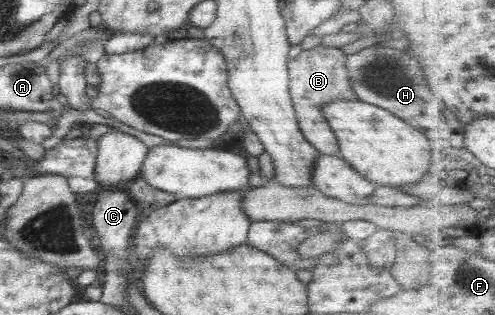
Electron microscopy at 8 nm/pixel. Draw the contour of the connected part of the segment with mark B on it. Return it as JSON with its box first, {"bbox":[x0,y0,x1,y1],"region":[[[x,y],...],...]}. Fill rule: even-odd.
{"bbox":[287,40,355,156],"region":[[[340,40],[326,41],[309,50],[301,50],[297,56],[289,58],[287,64],[288,94],[294,109],[294,118],[301,135],[319,154],[338,156],[336,137],[322,116],[320,107],[330,101],[344,99],[353,101],[355,95],[347,83],[343,66]]]}

